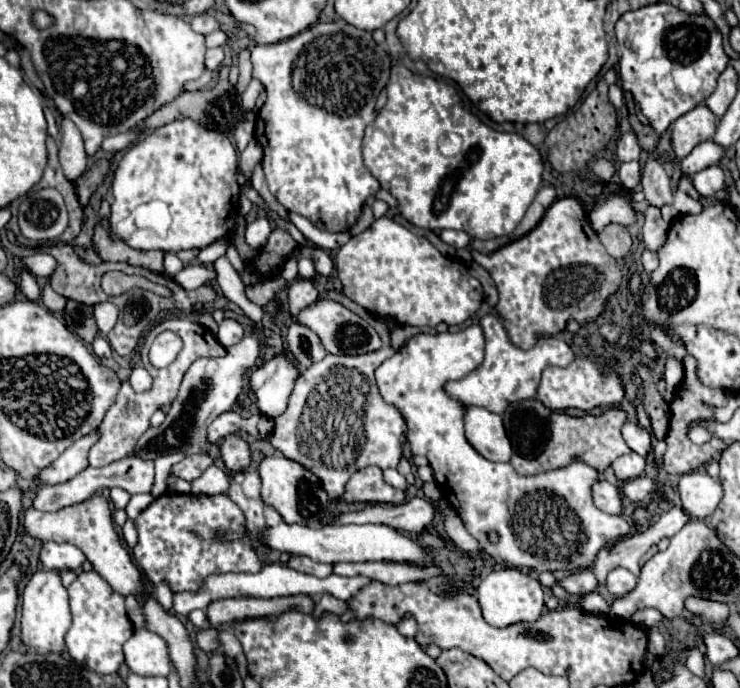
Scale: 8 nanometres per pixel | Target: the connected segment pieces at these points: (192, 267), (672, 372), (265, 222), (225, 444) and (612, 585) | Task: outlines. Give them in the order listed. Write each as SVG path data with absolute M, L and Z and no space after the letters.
M189 263L183 267L183 271L175 277L175 281L183 287L183 289L197 289L201 285L205 285L207 281L213 279L213 273L197 263Z
M667 355L667 359L665 359L665 379L667 379L667 391L663 397L669 403L673 399L675 389L679 387L681 379L683 379L683 365L673 355Z
M259 217L255 219L249 227L247 227L247 233L245 233L245 239L247 243L253 247L253 249L261 249L265 245L265 241L269 239L271 235L271 223L267 217Z
M227 435L221 441L221 459L229 471L245 471L251 465L249 443L241 435Z
M613 569L607 575L607 589L615 597L627 595L631 589L635 589L635 585L637 585L637 577L627 569Z

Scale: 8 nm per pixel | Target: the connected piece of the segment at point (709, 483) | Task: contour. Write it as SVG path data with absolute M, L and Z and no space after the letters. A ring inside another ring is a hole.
M699 469L681 477L679 495L685 513L705 521L705 517L717 509L723 497L723 487L717 479L711 479L703 469Z

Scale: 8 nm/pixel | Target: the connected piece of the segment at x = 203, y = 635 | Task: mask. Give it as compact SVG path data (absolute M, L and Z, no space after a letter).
M199 629L197 631L197 645L201 651L213 651L219 647L217 643L217 629Z

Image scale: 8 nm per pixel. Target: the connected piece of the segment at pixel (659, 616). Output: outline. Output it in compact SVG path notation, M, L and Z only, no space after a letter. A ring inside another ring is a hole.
M643 609L643 611L637 611L633 617L631 617L633 623L637 625L643 625L643 627L655 627L659 621L663 621L663 613L659 613L657 609Z

